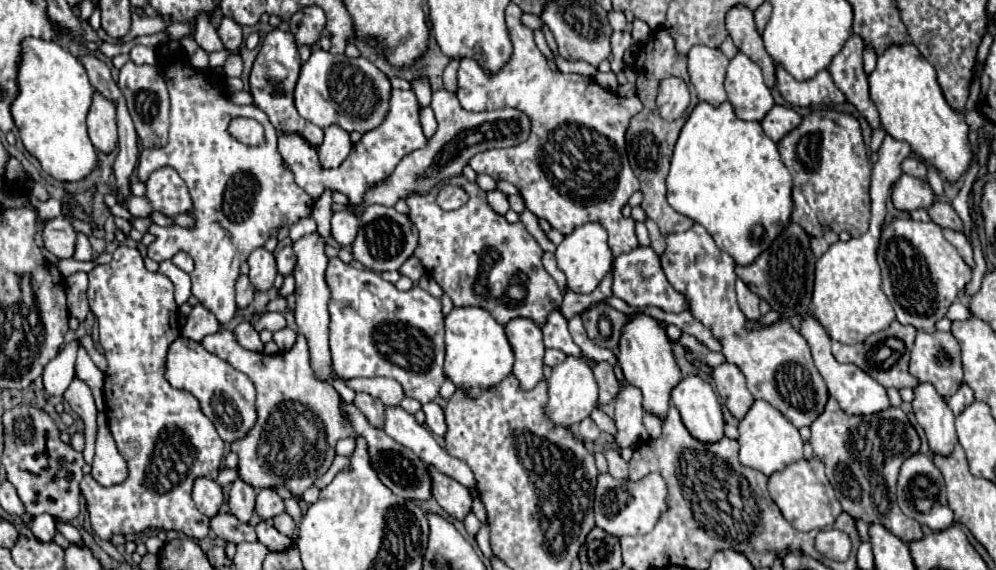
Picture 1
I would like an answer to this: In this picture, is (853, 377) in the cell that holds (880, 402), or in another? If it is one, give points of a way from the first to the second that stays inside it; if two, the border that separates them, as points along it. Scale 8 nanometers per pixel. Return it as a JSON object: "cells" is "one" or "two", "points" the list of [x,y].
{"cells":"one","points":[[870,386]]}

